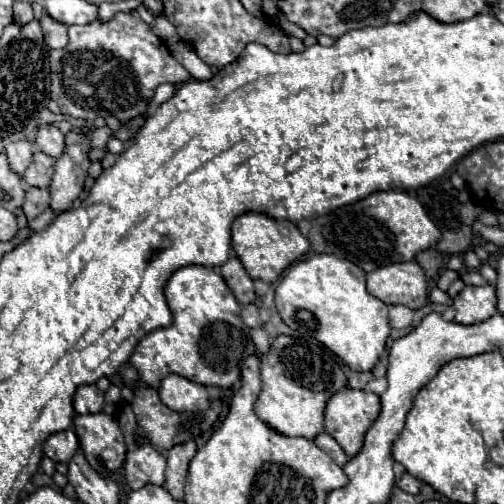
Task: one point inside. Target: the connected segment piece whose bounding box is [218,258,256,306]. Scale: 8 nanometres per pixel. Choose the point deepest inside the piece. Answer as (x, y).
(234, 275)

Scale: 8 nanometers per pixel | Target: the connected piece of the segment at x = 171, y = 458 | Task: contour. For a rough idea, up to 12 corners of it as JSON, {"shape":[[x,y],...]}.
{"shape":[[188,440],[166,452],[164,488],[174,500],[184,498],[188,464],[196,443]]}

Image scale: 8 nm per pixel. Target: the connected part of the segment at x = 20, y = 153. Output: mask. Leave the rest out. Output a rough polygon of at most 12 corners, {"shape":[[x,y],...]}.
{"shape":[[28,140],[6,146],[12,172],[24,176],[34,146]]}

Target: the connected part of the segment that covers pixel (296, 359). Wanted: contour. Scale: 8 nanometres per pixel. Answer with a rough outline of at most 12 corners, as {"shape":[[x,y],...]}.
{"shape":[[278,336],[260,356],[256,416],[314,440],[346,384],[318,340]]}

